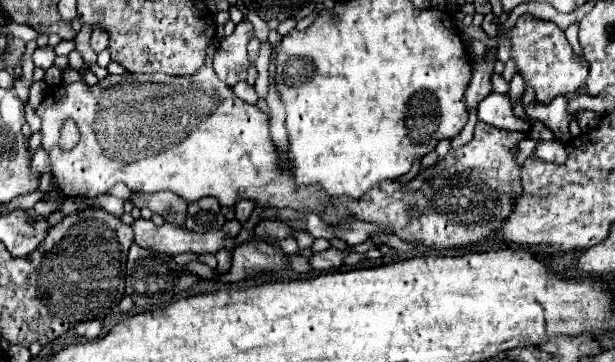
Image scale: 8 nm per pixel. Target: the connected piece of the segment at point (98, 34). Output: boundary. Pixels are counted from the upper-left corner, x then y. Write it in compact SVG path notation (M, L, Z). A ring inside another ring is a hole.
M94 26L94 34L92 34L90 44L96 52L102 52L108 46L108 38L110 38L110 34L102 26Z

